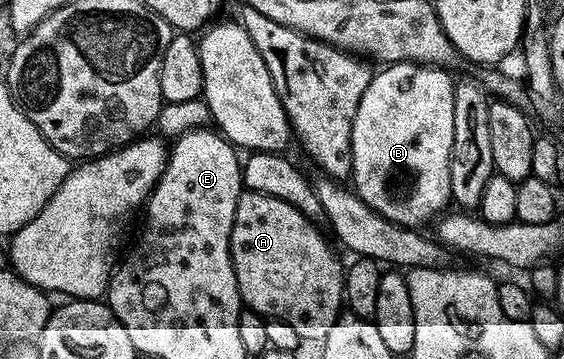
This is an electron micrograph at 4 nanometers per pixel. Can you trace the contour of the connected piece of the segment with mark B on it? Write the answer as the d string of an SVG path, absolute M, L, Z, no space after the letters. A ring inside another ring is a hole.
M405 62L381 67L373 75L366 94L362 94L358 114L352 120L351 187L360 195L362 202L366 202L366 206L404 228L419 229L424 226L420 224L427 220L435 221L452 200L450 150L454 146L456 84L448 76L451 75L445 69L426 64Z

